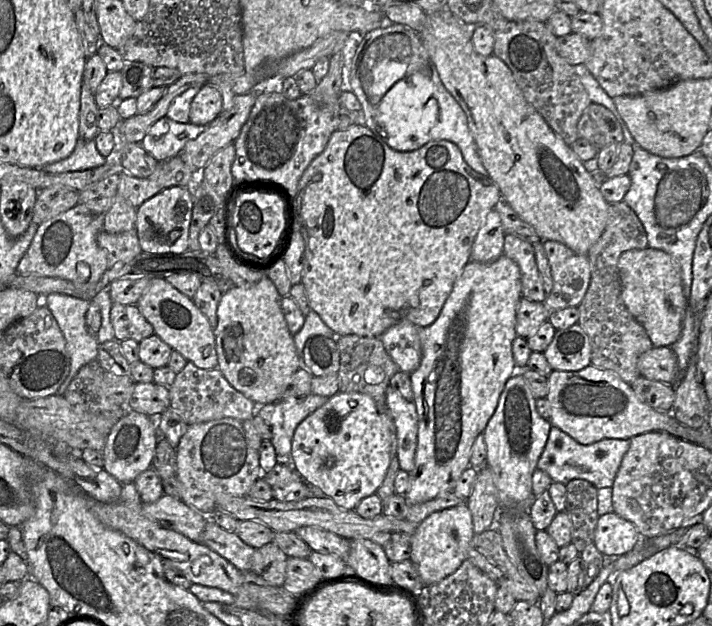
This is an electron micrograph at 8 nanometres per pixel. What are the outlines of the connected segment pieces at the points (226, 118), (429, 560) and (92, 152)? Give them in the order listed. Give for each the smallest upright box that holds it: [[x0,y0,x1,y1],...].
[[178,92,262,170],[410,503,475,585],[46,139,107,173]]

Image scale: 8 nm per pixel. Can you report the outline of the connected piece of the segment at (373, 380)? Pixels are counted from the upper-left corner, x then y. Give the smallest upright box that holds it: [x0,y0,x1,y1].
[337,334,400,404]

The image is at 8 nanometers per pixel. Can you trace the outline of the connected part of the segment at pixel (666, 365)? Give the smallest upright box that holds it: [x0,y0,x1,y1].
[637,347,680,385]

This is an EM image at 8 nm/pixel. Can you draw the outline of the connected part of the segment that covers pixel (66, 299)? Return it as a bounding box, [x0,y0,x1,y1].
[42,293,99,395]

